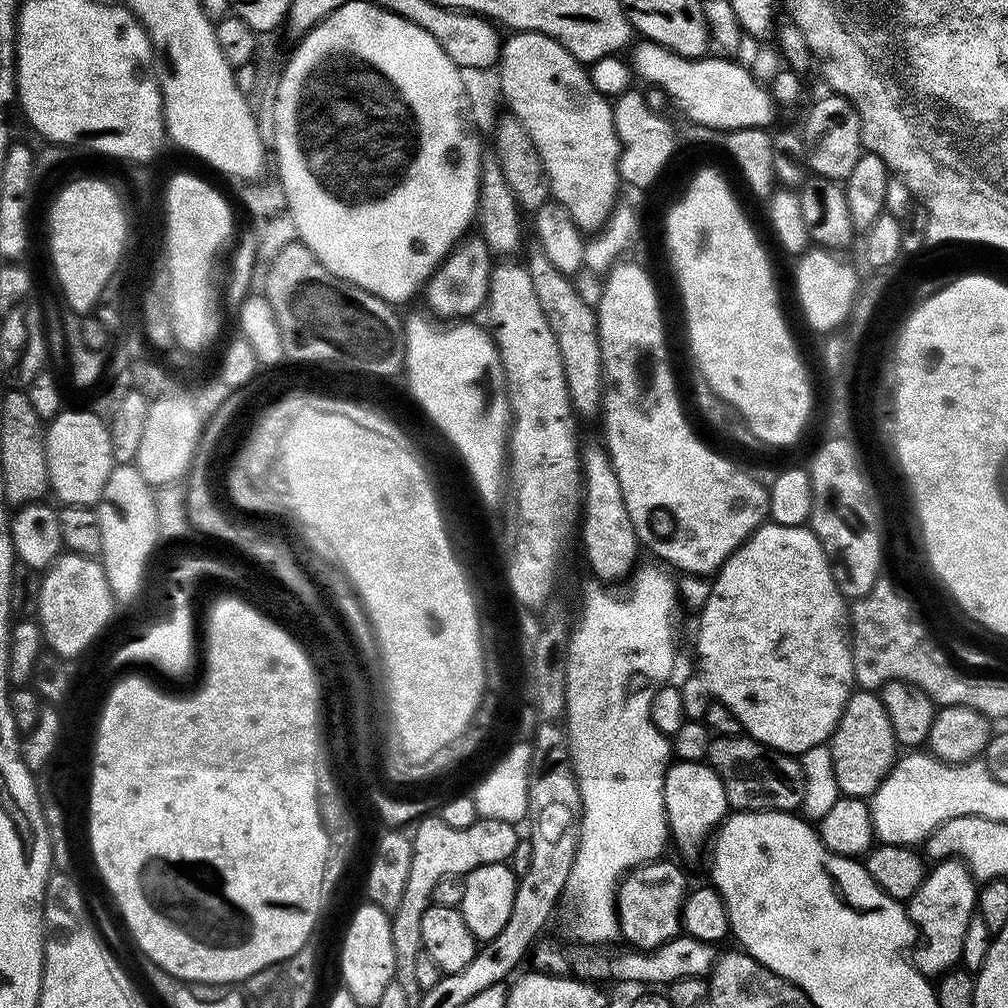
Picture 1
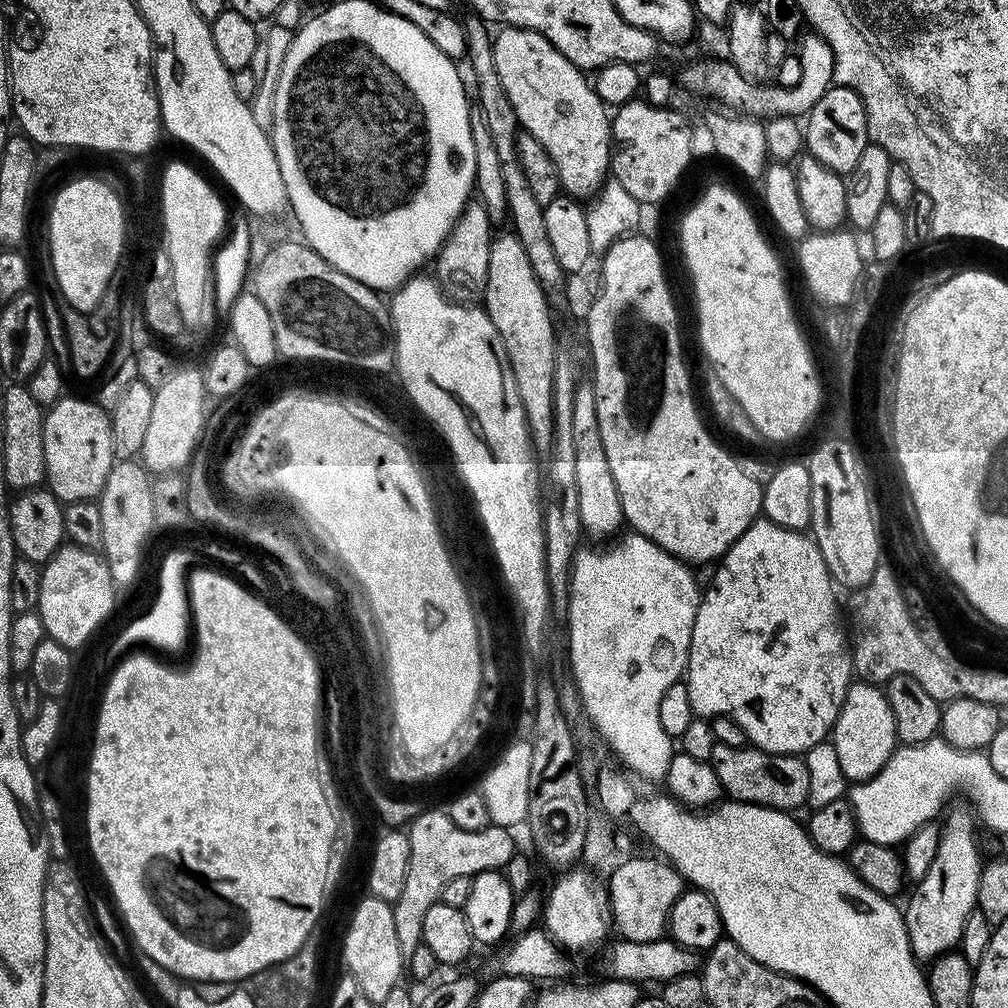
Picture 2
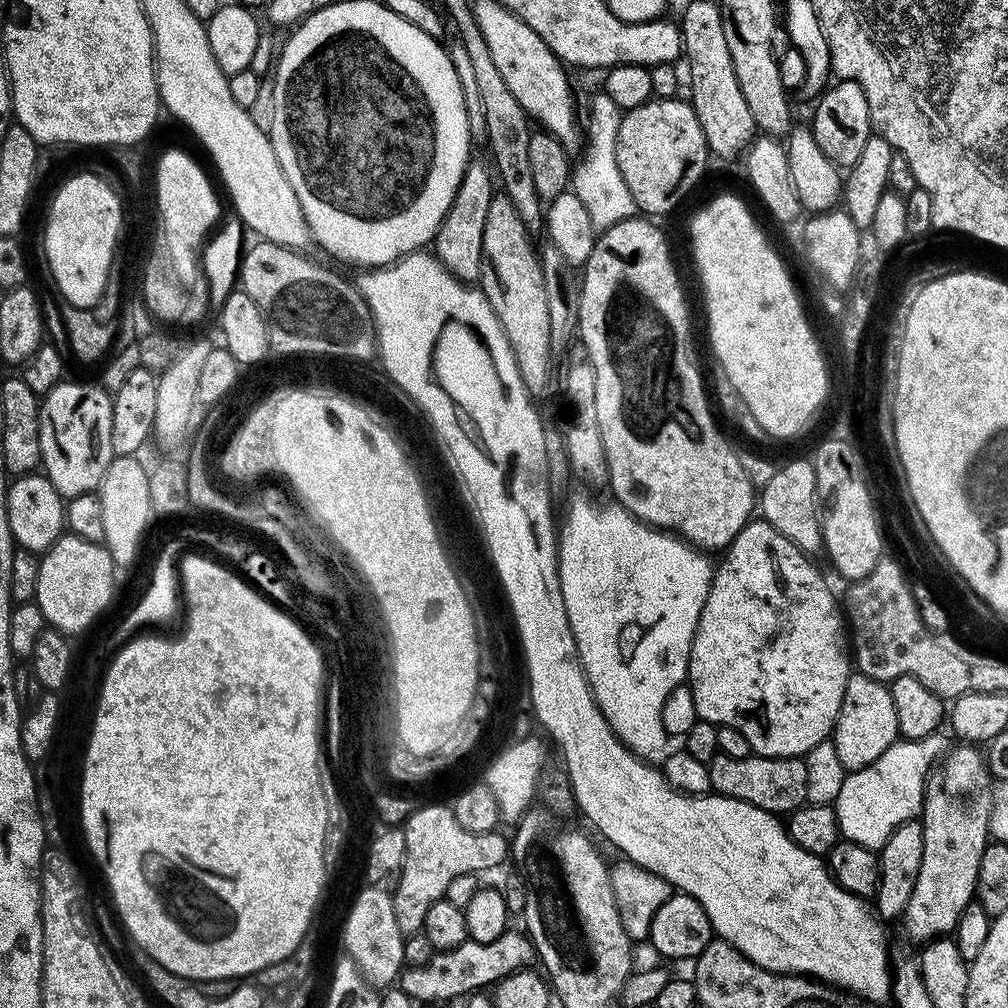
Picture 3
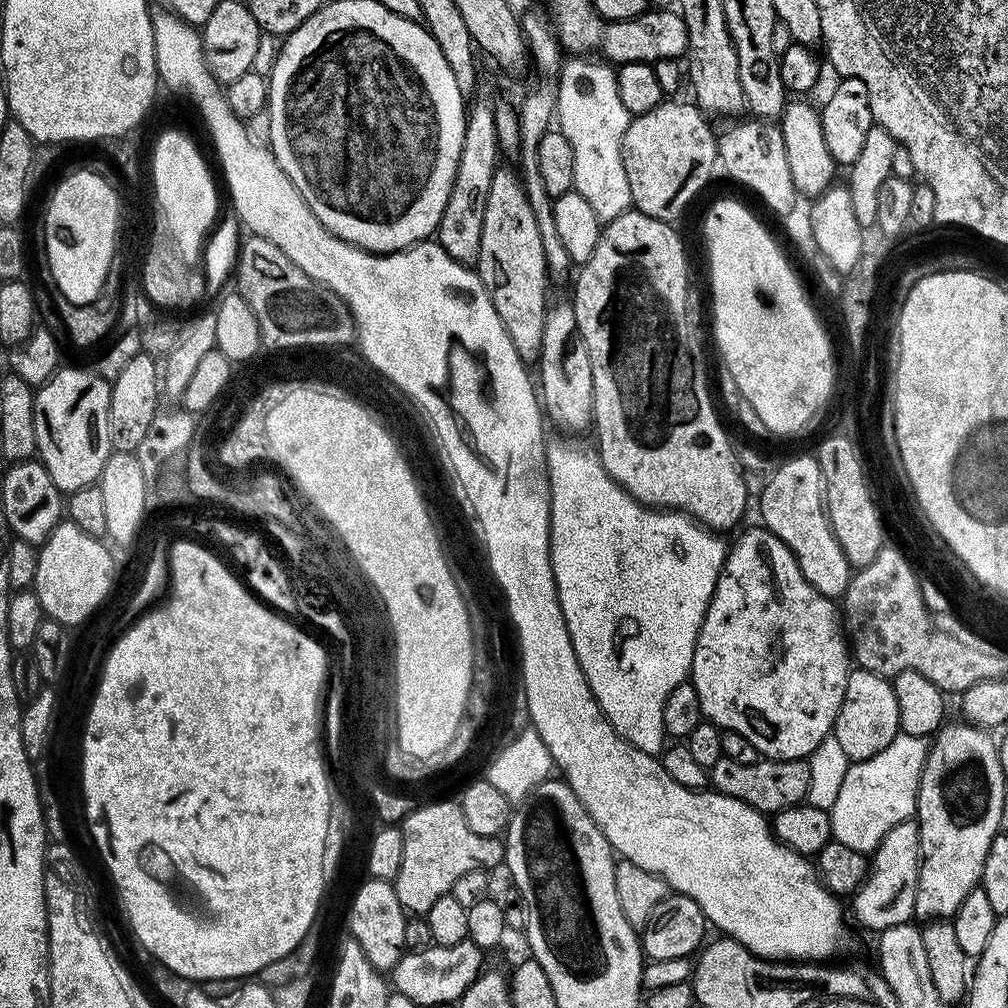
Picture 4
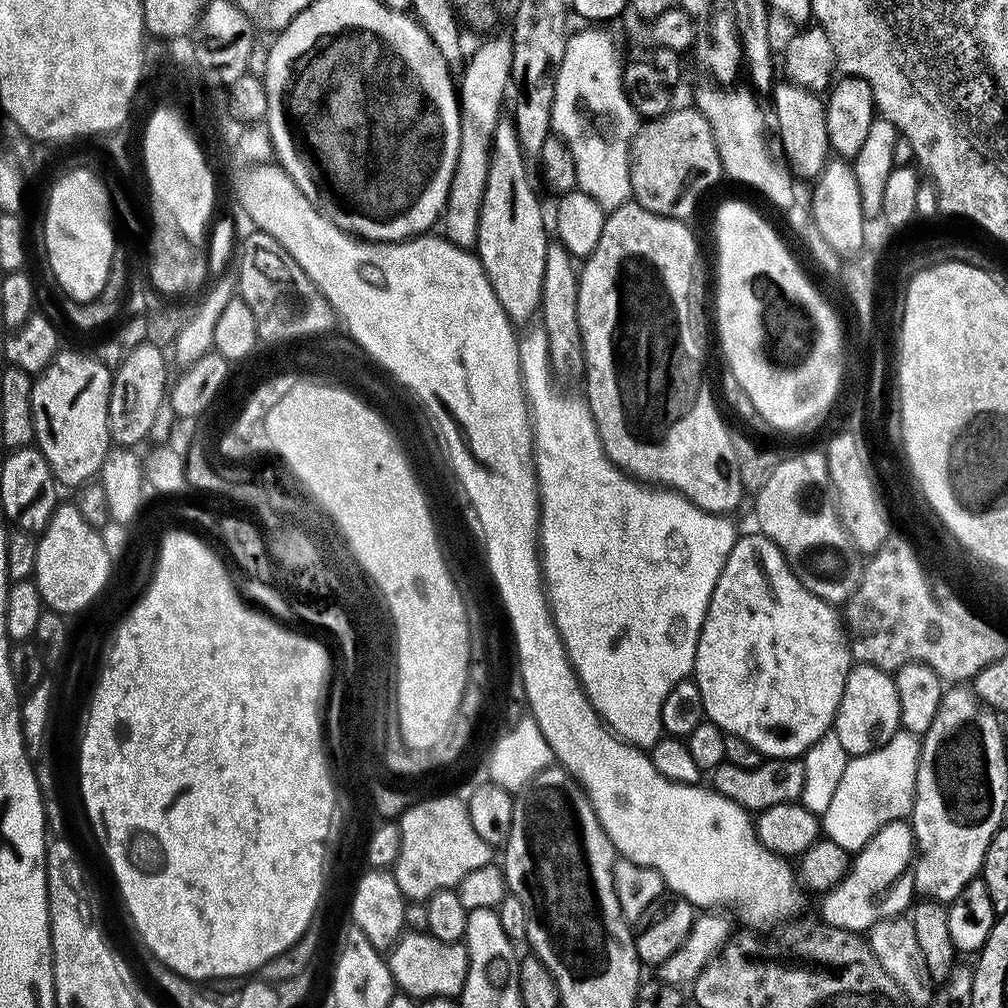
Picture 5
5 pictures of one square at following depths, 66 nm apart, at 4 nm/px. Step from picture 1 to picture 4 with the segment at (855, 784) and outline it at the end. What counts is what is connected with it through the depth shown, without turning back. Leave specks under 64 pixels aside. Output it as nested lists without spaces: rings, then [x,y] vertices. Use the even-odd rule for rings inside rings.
[[[859,666],[853,667],[848,673],[846,694],[838,710],[834,734],[850,762],[874,758],[874,754],[886,750],[886,746],[901,735],[898,702],[894,698],[891,679]]]

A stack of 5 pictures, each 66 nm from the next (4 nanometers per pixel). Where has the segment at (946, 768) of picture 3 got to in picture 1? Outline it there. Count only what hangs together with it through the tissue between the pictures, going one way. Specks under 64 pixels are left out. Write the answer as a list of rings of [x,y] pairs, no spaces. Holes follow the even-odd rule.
[[[942,860],[933,868],[936,869],[925,875],[918,890],[907,900],[906,907],[913,929],[919,939],[924,939],[915,945],[914,966],[926,977],[940,978],[961,963],[962,938],[966,938],[966,926],[970,926],[970,918],[976,912],[978,884],[962,860]]]

